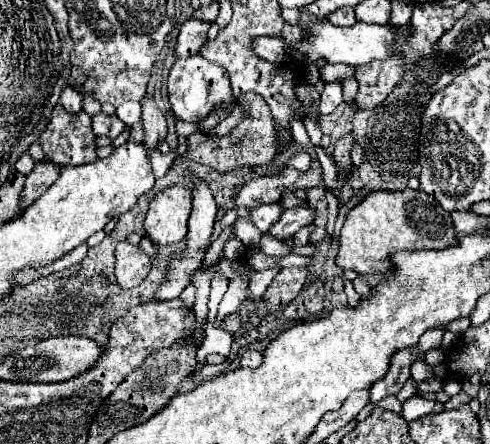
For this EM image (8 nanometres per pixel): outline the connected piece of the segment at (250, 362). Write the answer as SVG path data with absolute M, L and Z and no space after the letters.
M248 351L248 353L244 353L244 355L242 355L240 363L242 363L242 367L256 369L258 365L262 365L262 353L258 353L258 351Z

